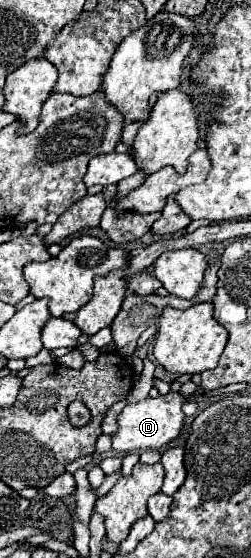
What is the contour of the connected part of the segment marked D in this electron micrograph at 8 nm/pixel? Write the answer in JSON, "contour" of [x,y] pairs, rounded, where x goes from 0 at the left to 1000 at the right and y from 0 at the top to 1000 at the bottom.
{"contour":[[[665,704],[657,711],[578,711],[546,722],[498,726],[498,733],[466,744],[466,776],[450,780],[450,805],[482,808],[482,812],[514,812],[514,808],[578,808],[578,805],[641,805],[649,797],[665,797],[673,790],[689,790],[721,765],[729,765],[729,737],[721,726],[745,715],[721,711],[713,704]]]}

